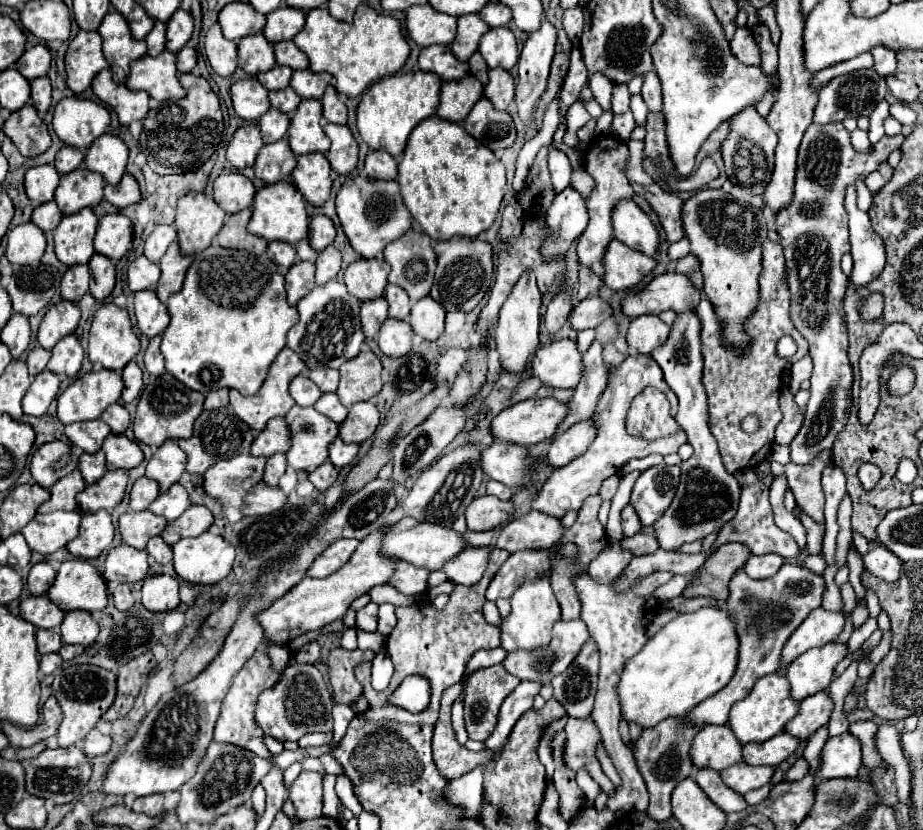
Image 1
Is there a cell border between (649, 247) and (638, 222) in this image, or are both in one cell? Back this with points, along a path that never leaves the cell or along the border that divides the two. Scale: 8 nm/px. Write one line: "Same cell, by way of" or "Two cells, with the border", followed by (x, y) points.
Same cell, by way of (644, 235)

